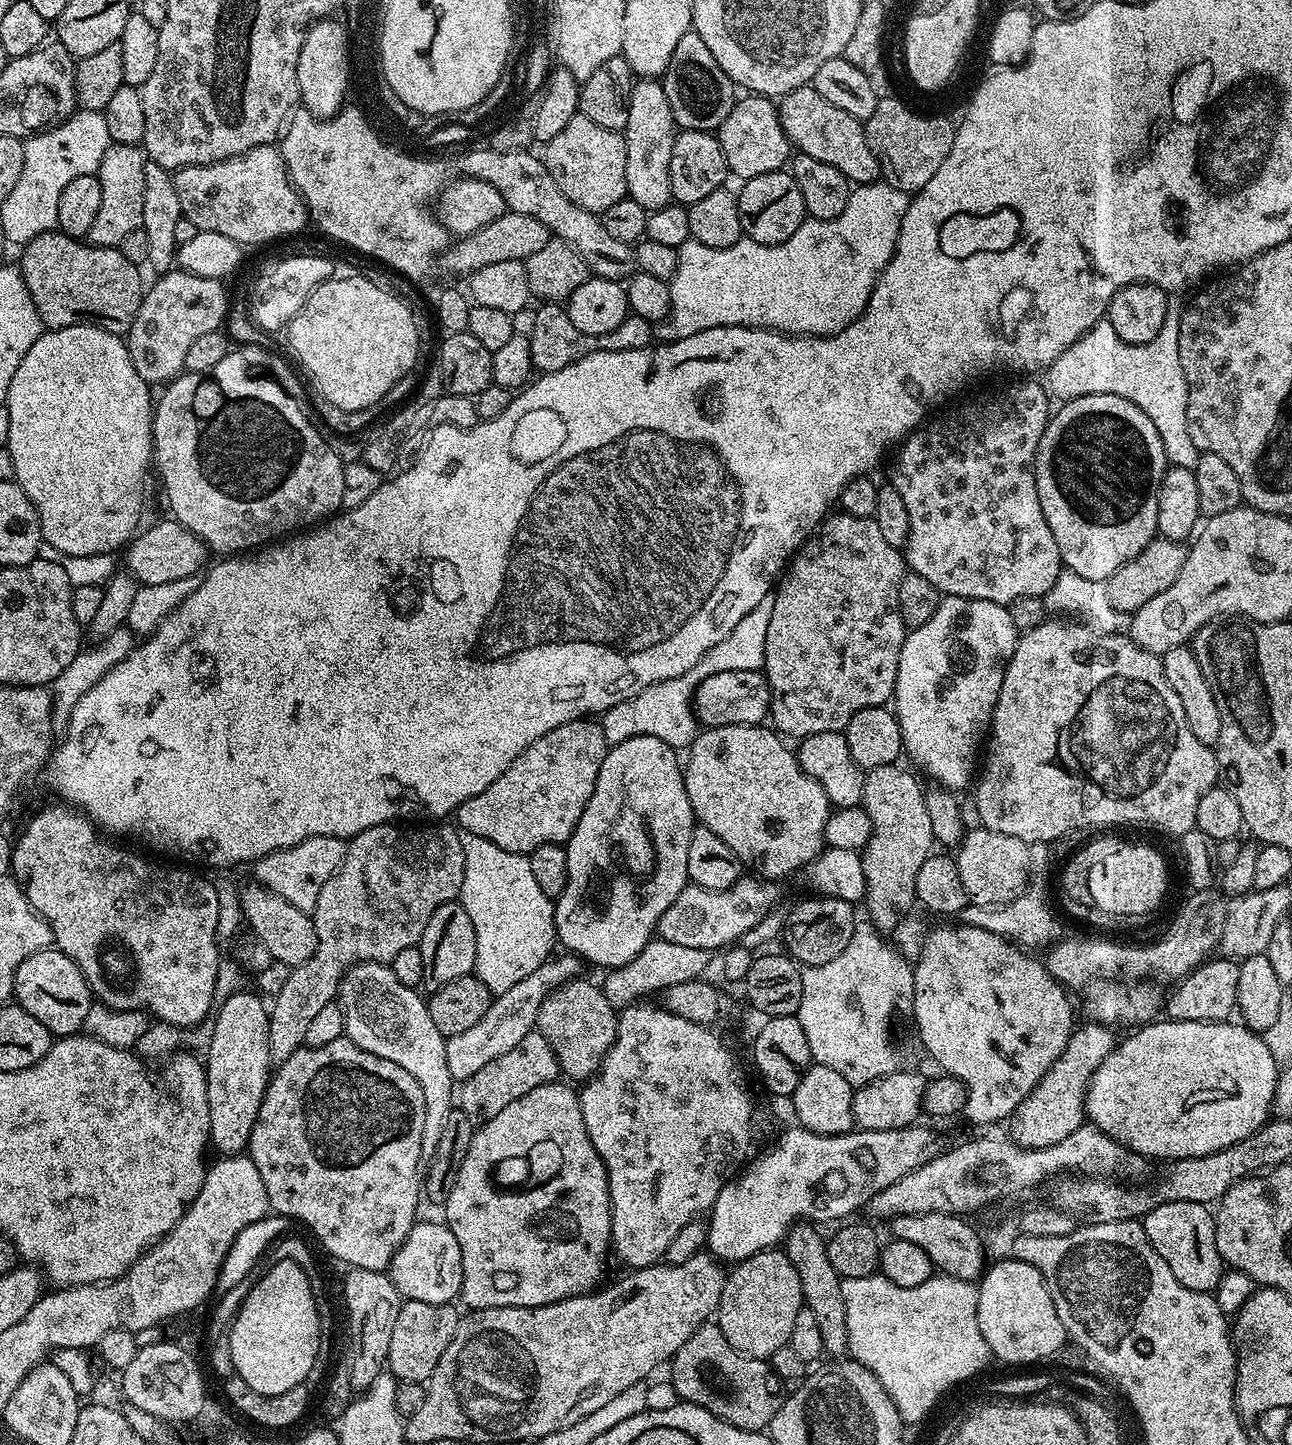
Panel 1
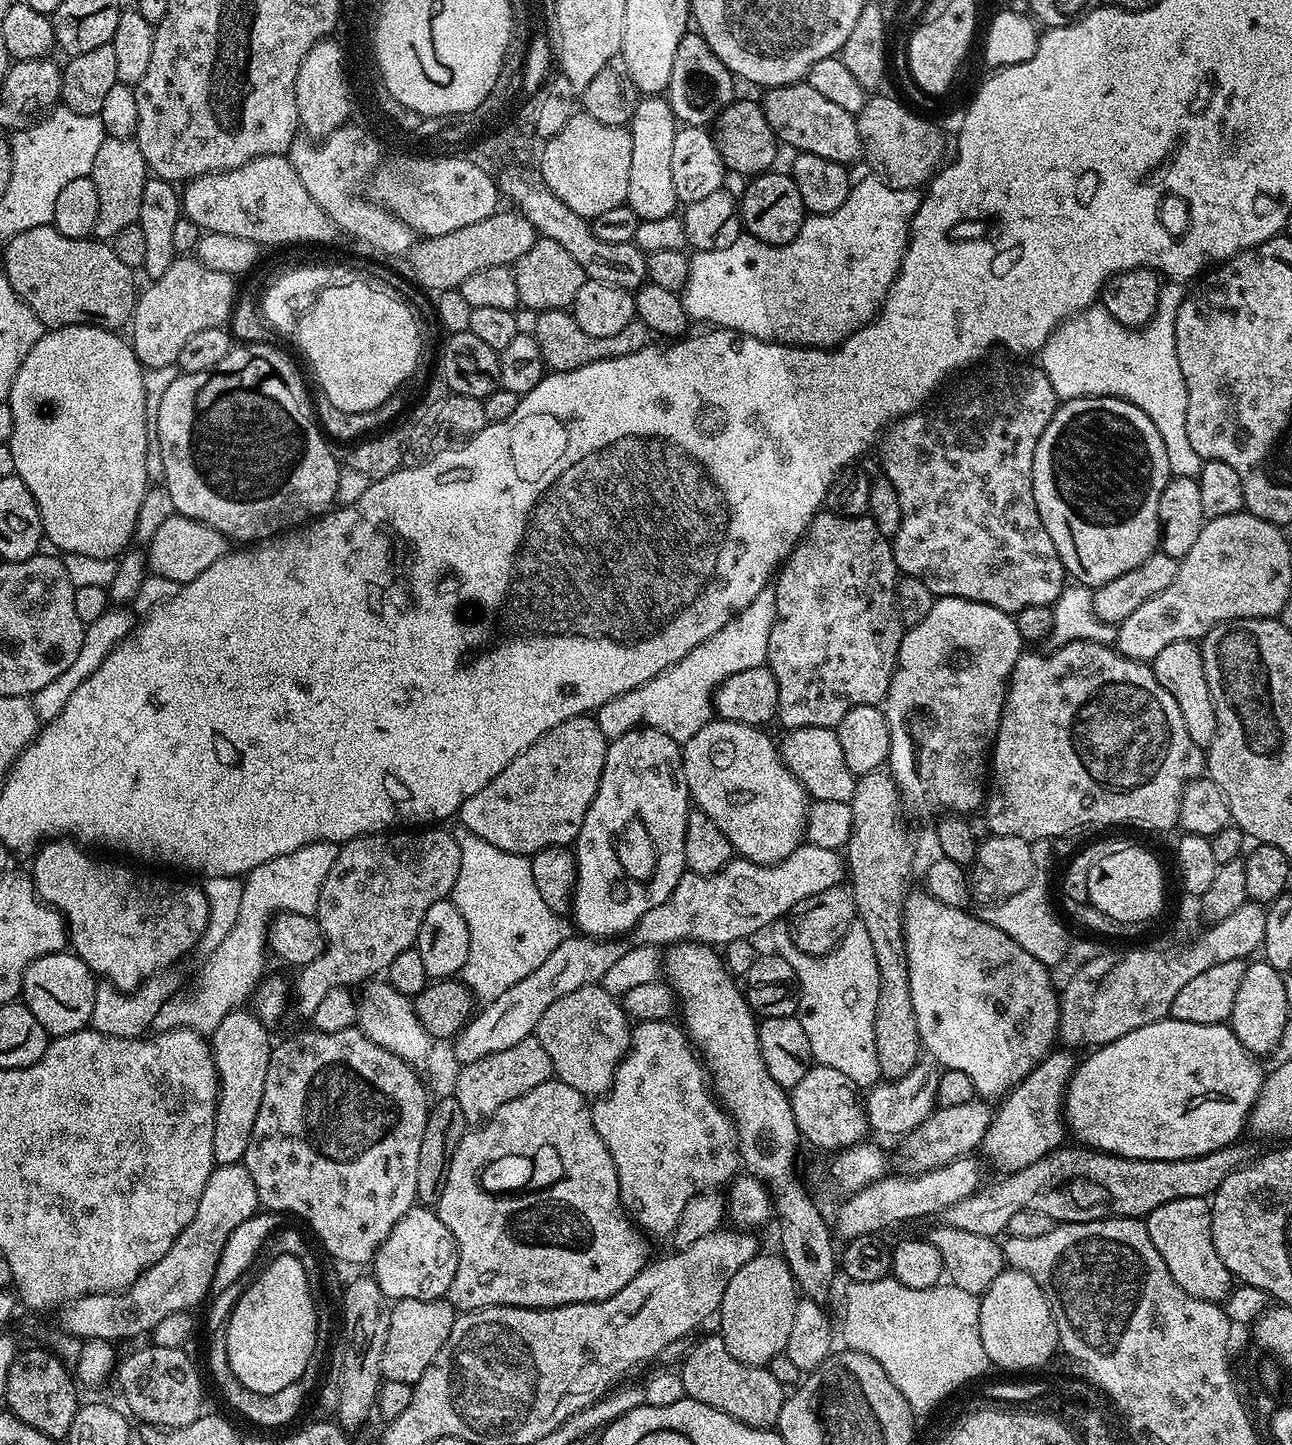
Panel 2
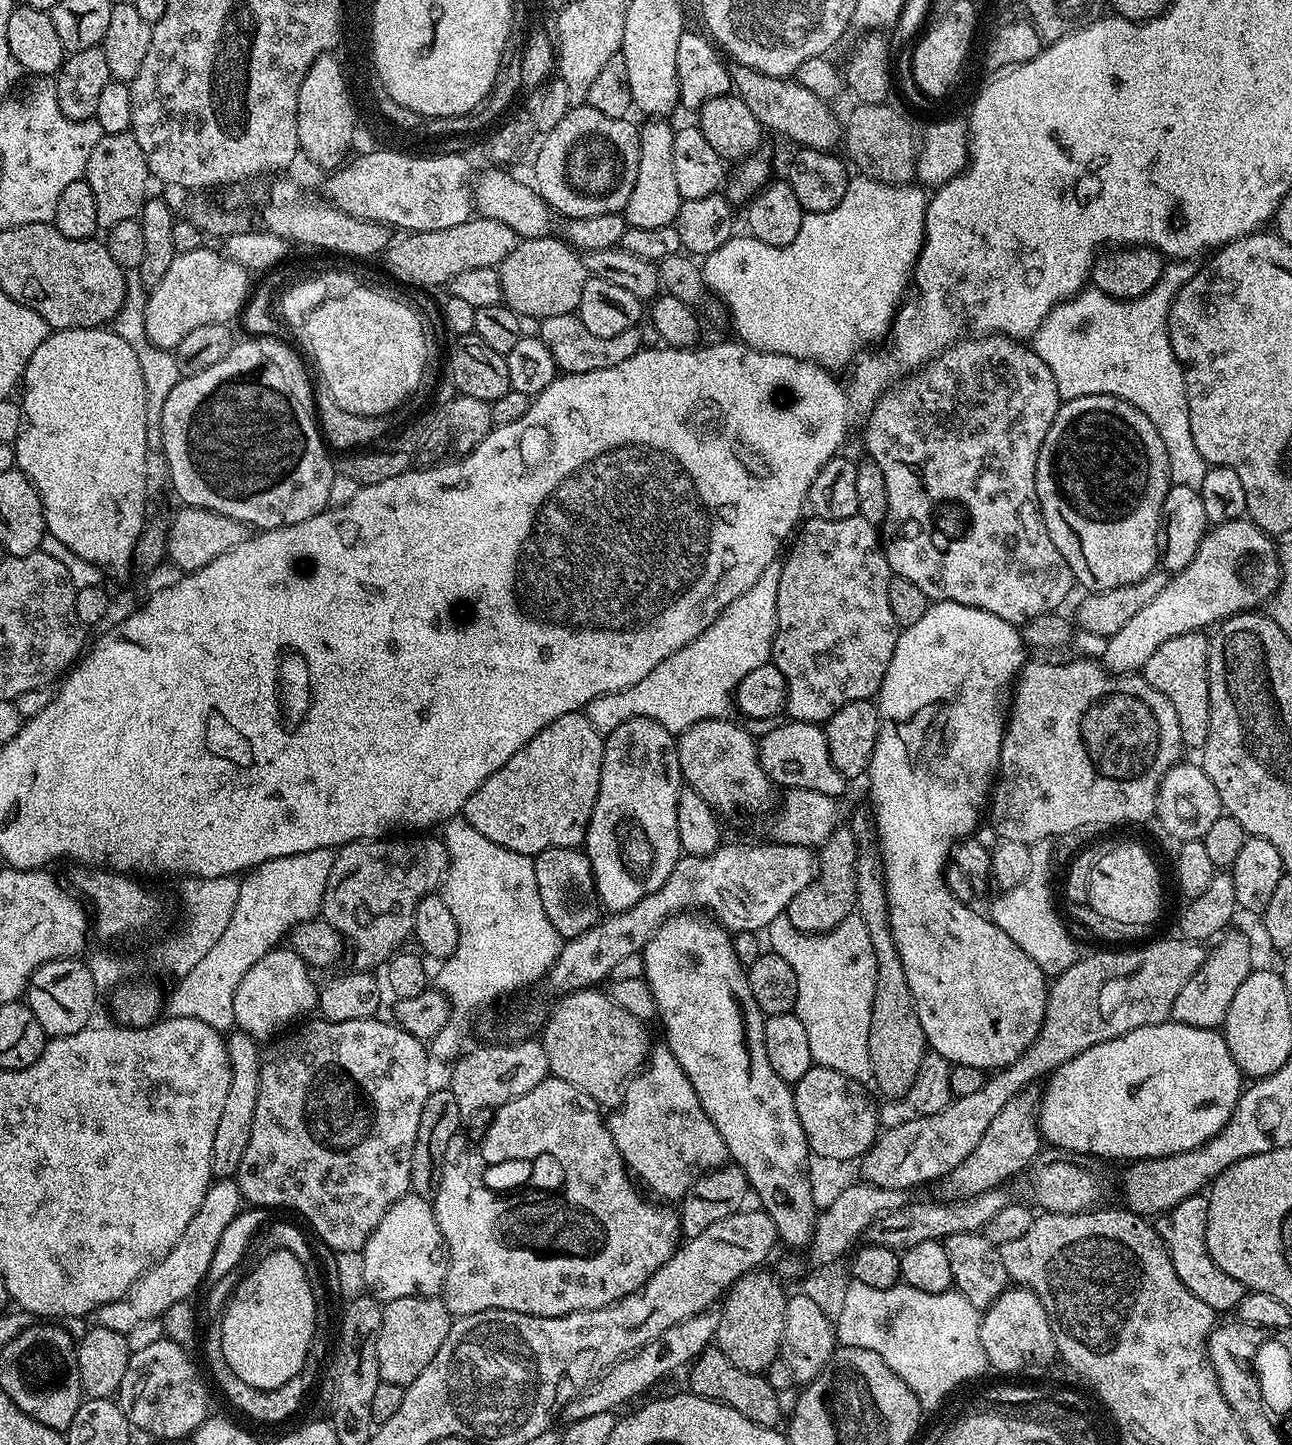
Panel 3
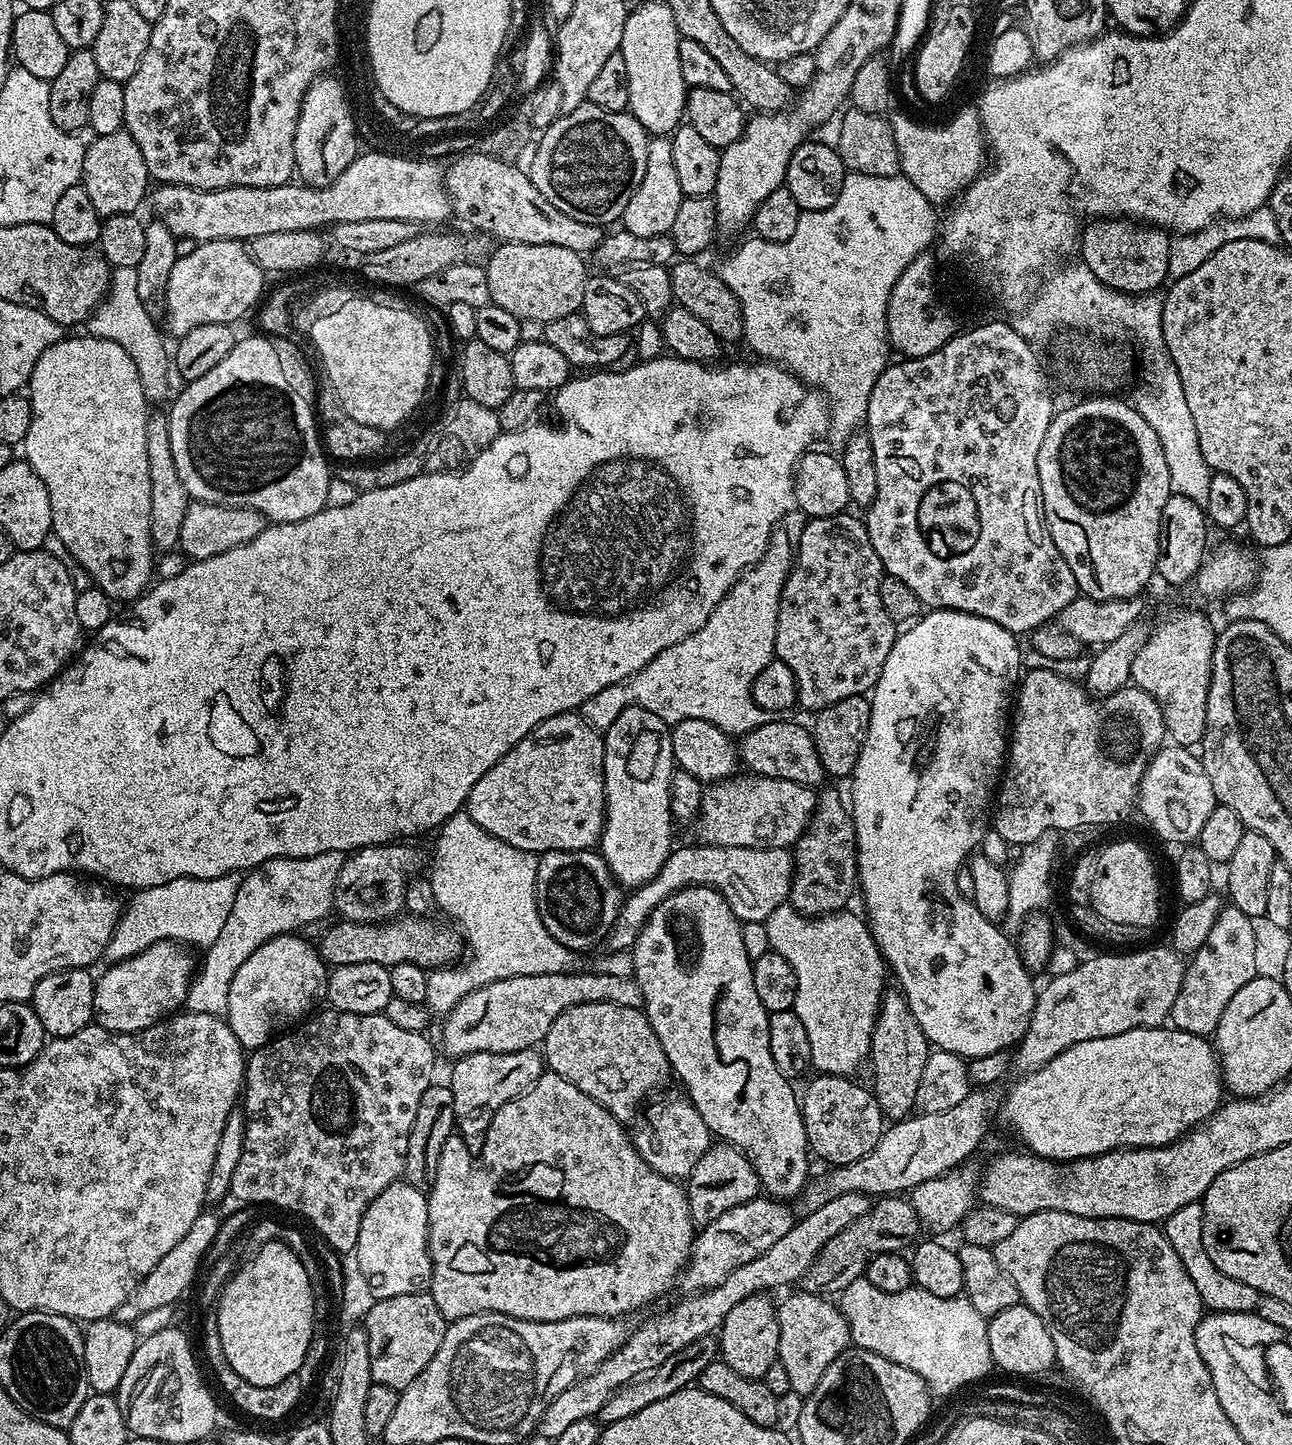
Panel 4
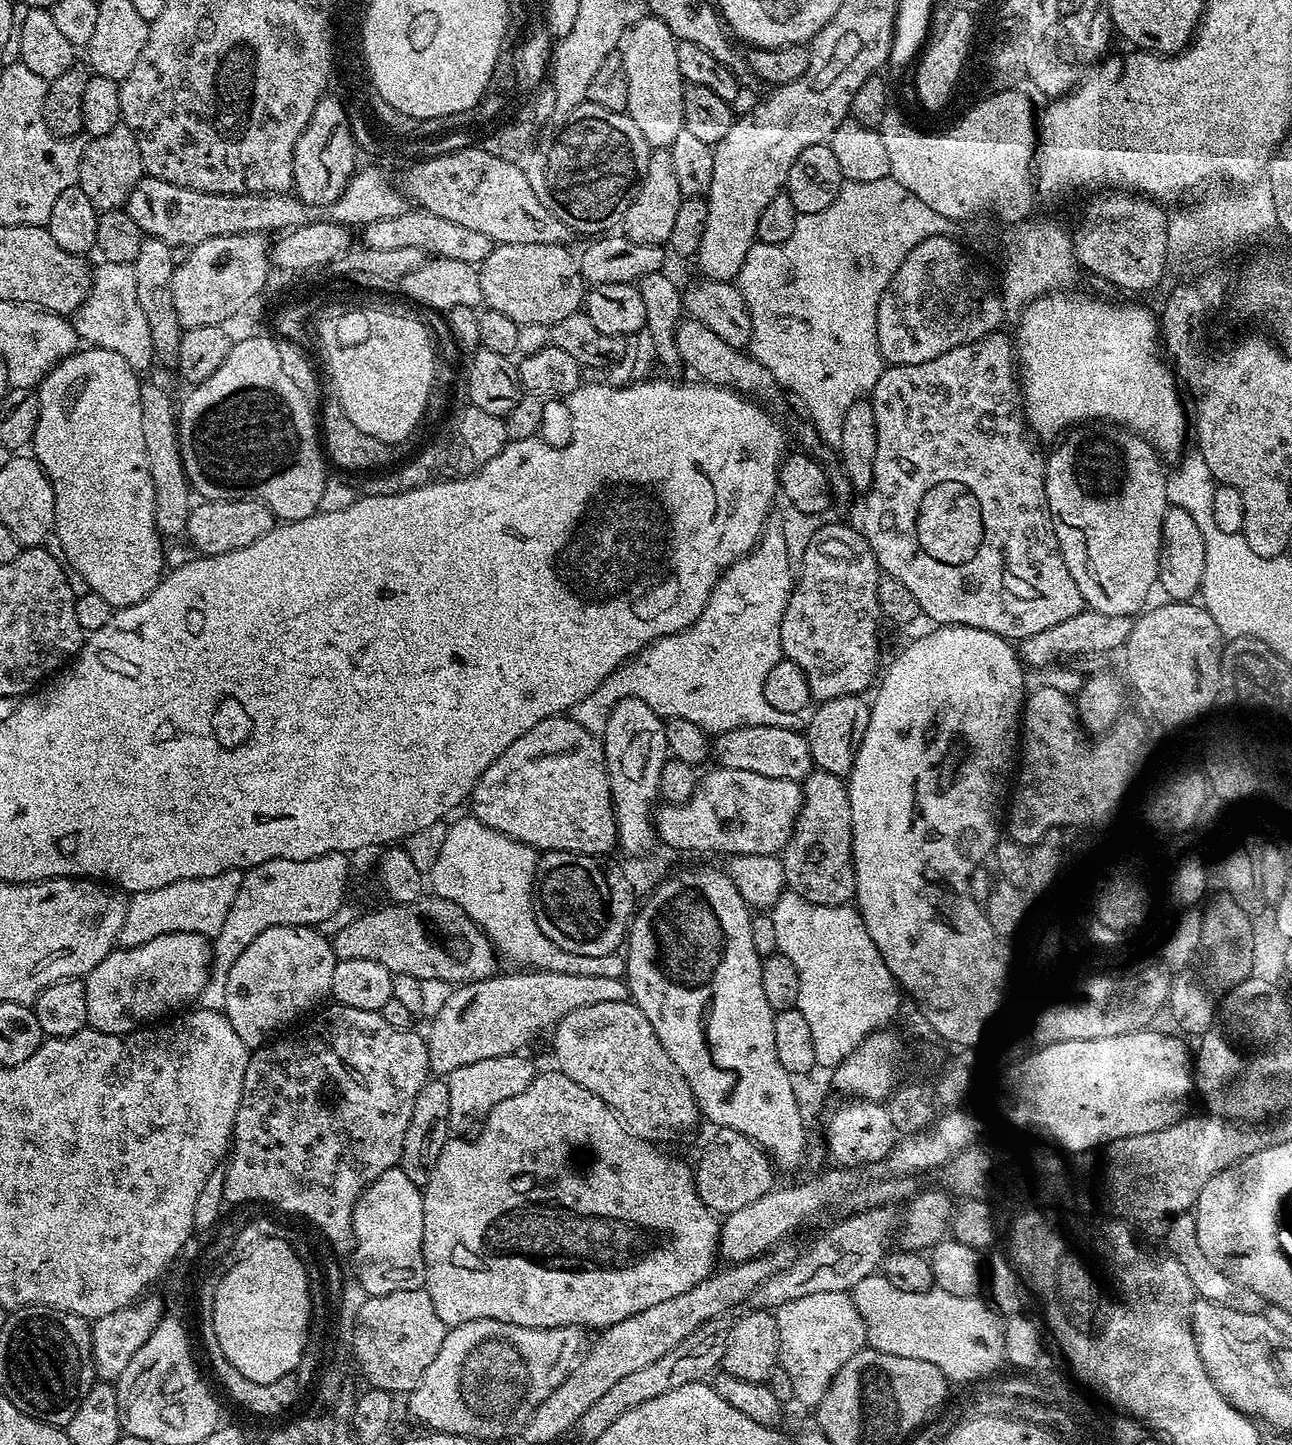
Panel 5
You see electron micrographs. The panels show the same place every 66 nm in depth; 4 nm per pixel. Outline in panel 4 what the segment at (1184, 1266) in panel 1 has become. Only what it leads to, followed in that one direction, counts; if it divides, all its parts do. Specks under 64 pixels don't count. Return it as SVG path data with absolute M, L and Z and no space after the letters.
M1203 1203L1187 1204L1174 1210L1168 1219L1163 1221L1162 1231L1170 1246L1174 1246L1174 1254L1182 1266L1186 1266L1186 1274L1190 1282L1198 1290L1198 1298L1204 1304L1208 1312L1225 1312L1226 1314L1255 1313L1260 1307L1261 1295L1254 1286L1246 1286L1246 1282L1238 1282L1238 1278L1230 1278L1230 1274L1222 1274L1214 1262L1206 1254L1206 1246L1202 1246L1202 1218L1204 1217Z

